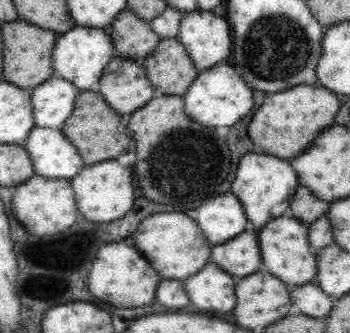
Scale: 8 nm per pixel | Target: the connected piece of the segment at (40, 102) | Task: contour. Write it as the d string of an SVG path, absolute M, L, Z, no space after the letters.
M50 76L32 88L30 106L34 126L38 128L61 128L72 112L77 88L58 76Z

